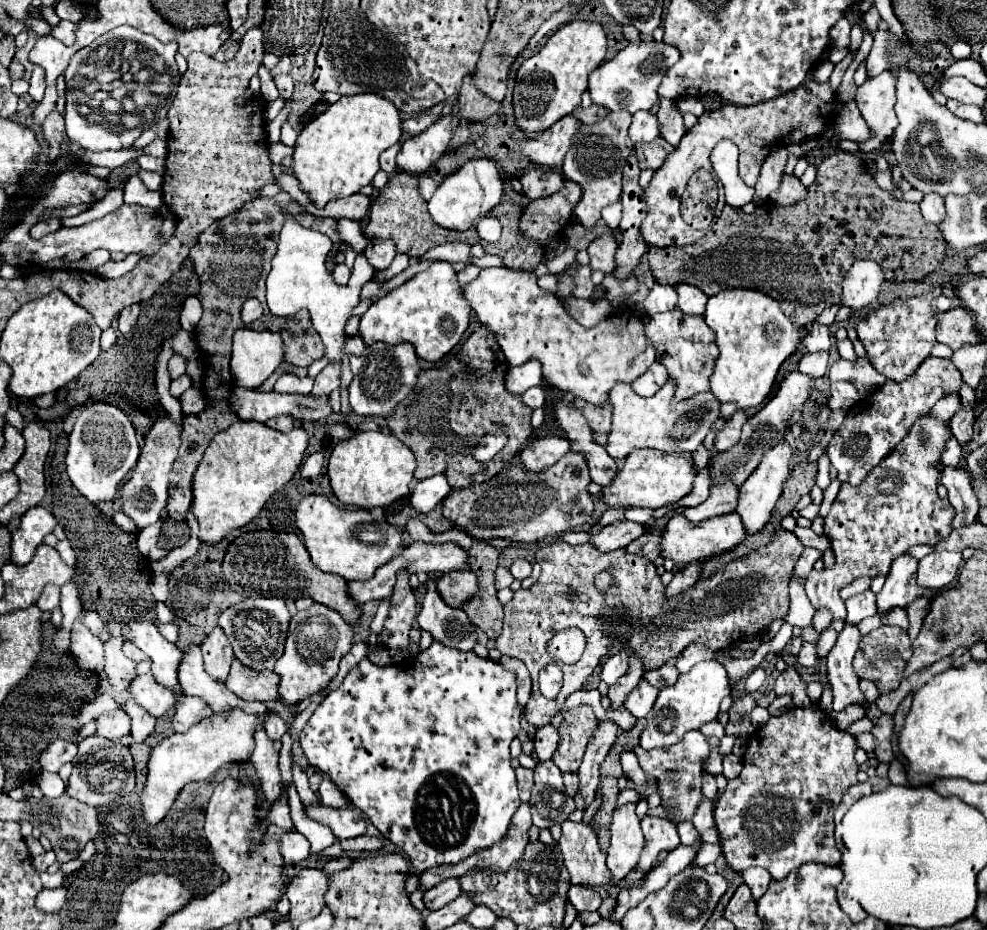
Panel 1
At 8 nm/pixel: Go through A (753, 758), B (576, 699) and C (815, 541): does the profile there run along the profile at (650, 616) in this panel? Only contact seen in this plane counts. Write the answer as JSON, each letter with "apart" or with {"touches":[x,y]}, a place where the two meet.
{"A":"apart","B":{"touches":[573,692]},"C":{"touches":[798,539]}}

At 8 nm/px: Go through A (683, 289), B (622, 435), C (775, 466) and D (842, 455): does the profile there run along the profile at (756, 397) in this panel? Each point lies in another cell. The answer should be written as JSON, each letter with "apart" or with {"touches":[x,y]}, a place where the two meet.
{"A":{"touches":[705,306]},"B":{"touches":[715,396]},"C":"apart","D":"apart"}

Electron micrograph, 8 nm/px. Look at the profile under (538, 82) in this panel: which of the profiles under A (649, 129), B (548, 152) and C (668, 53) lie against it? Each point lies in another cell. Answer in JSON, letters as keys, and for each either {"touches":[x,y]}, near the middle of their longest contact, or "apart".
{"A":"apart","B":{"touches":[548,127]},"C":{"touches":[592,71]}}

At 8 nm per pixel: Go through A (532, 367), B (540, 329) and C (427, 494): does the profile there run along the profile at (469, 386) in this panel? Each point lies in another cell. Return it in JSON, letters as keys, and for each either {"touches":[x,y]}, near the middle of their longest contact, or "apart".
{"A":{"touches":[505,384]},"B":{"touches":[497,341]},"C":{"touches":[435,474]}}

